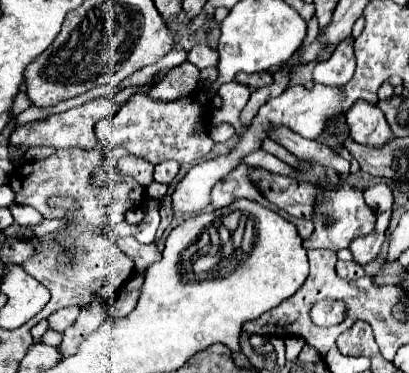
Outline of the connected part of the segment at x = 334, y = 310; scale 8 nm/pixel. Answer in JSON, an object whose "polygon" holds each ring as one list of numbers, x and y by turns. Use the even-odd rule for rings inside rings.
{"polygon":[[322,300,312,306,310,318,316,326,336,326,346,318,346,304,338,300]]}

